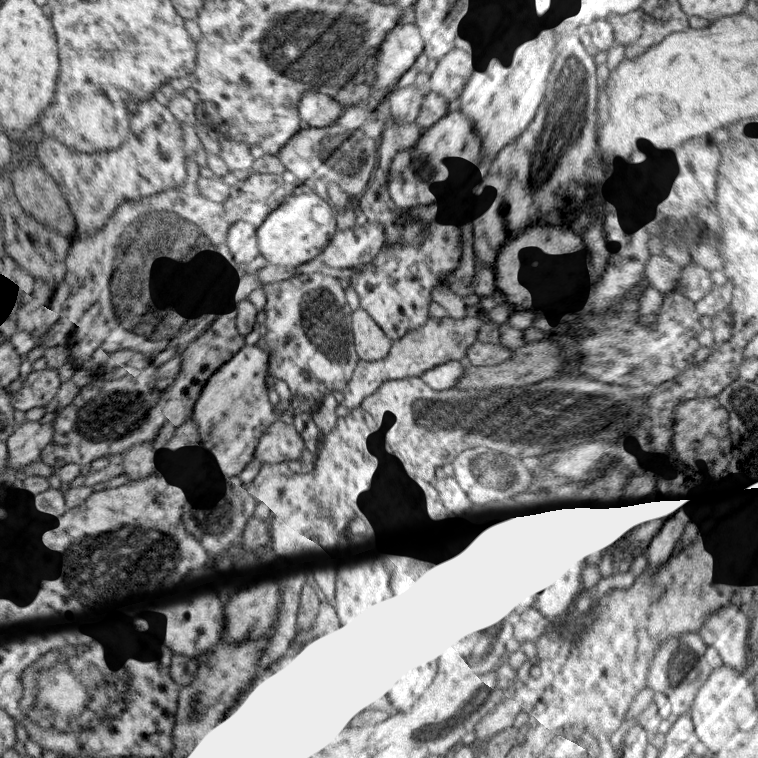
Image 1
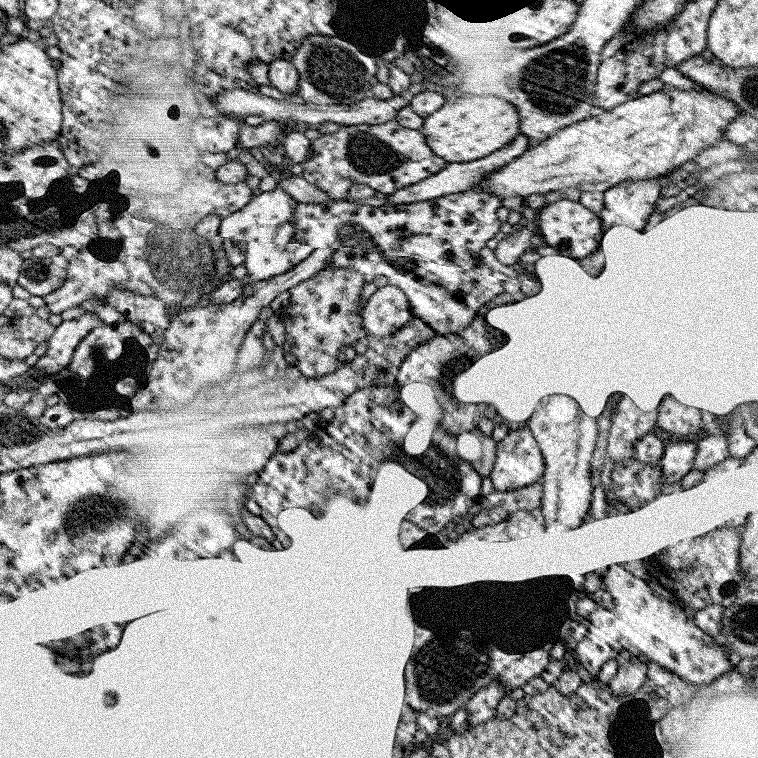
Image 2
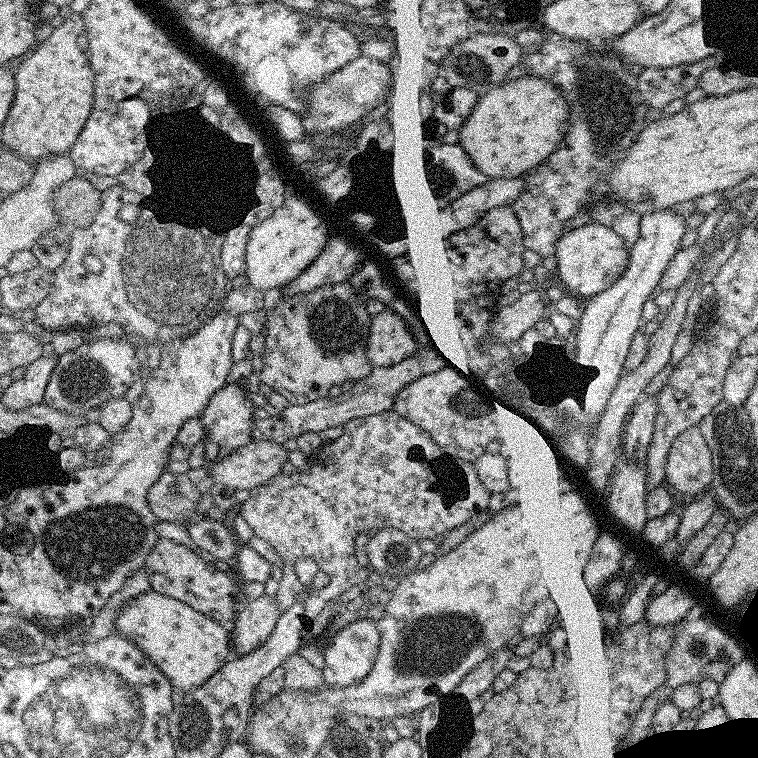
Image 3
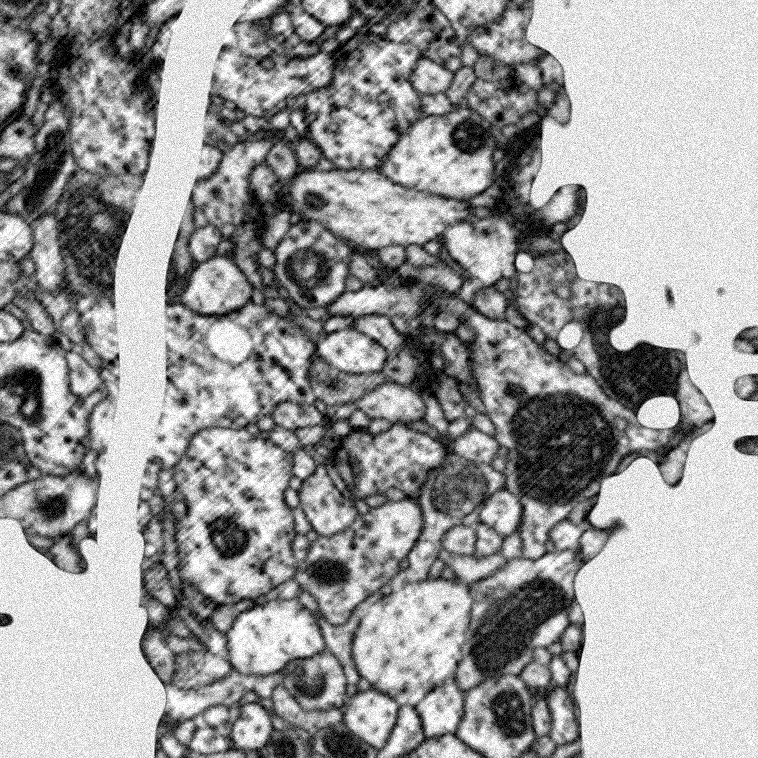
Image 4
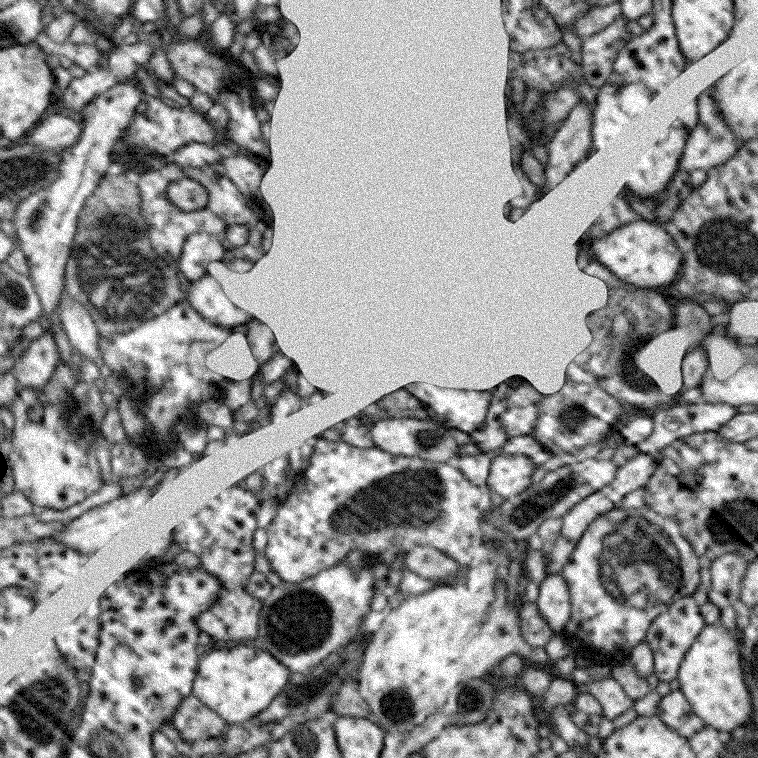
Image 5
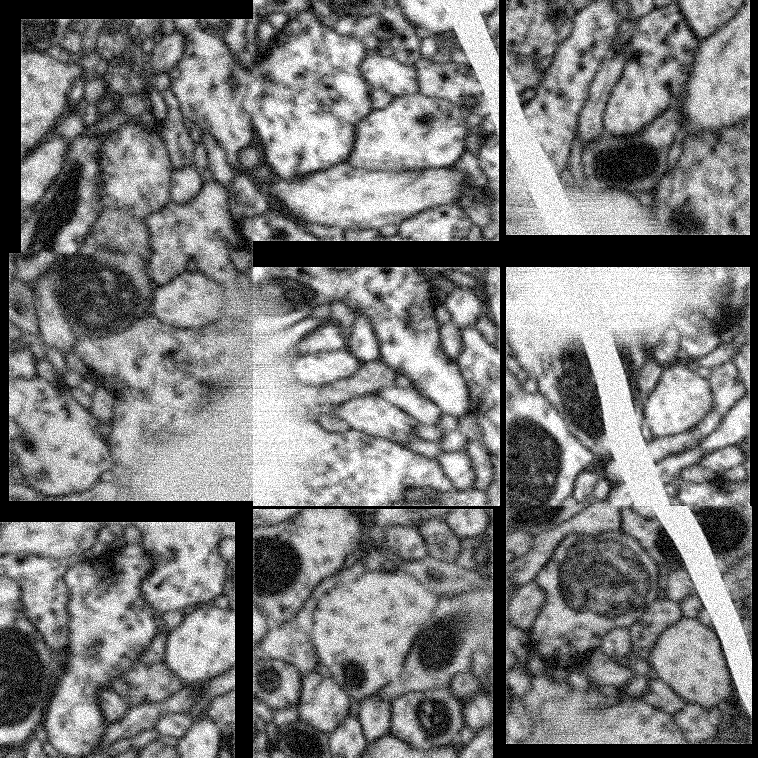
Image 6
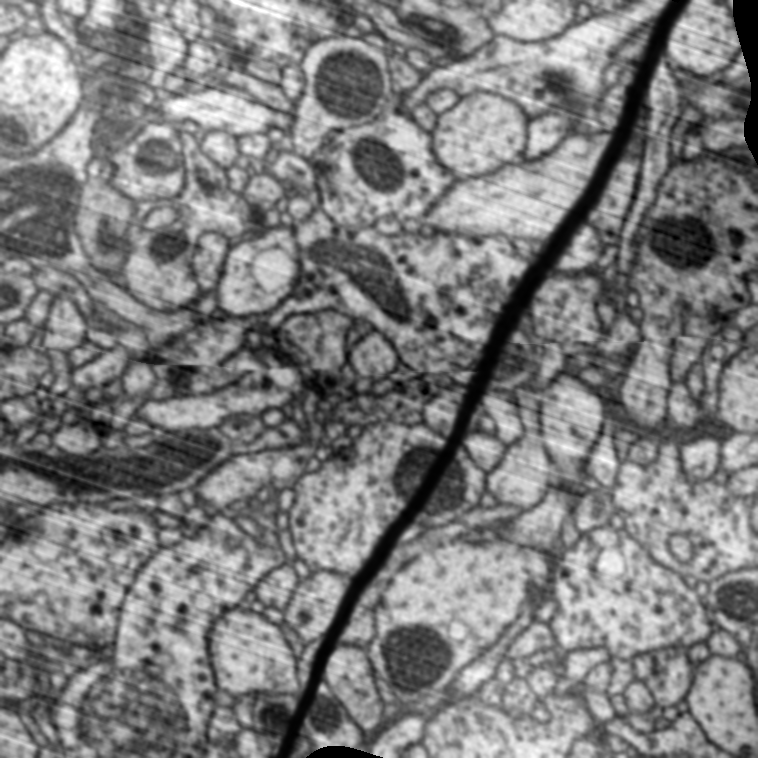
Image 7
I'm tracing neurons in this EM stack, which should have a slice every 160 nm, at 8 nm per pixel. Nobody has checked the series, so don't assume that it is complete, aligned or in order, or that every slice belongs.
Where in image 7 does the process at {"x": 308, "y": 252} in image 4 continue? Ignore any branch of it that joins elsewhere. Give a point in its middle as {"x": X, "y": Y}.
{"x": 435, "y": 298}

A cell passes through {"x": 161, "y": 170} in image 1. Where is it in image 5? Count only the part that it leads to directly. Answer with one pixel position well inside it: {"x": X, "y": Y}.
{"x": 159, "y": 132}

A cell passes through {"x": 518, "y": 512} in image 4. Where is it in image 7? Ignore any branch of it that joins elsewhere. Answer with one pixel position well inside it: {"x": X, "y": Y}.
{"x": 521, "y": 480}

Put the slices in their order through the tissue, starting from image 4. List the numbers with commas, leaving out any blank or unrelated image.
4, 6, 5, 7, 2, 3, 1

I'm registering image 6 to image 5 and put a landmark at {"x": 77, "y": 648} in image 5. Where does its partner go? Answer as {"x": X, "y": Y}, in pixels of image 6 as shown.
{"x": 41, "y": 629}

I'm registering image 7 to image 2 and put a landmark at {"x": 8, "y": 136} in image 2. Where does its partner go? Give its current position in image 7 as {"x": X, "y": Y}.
{"x": 22, "y": 143}

